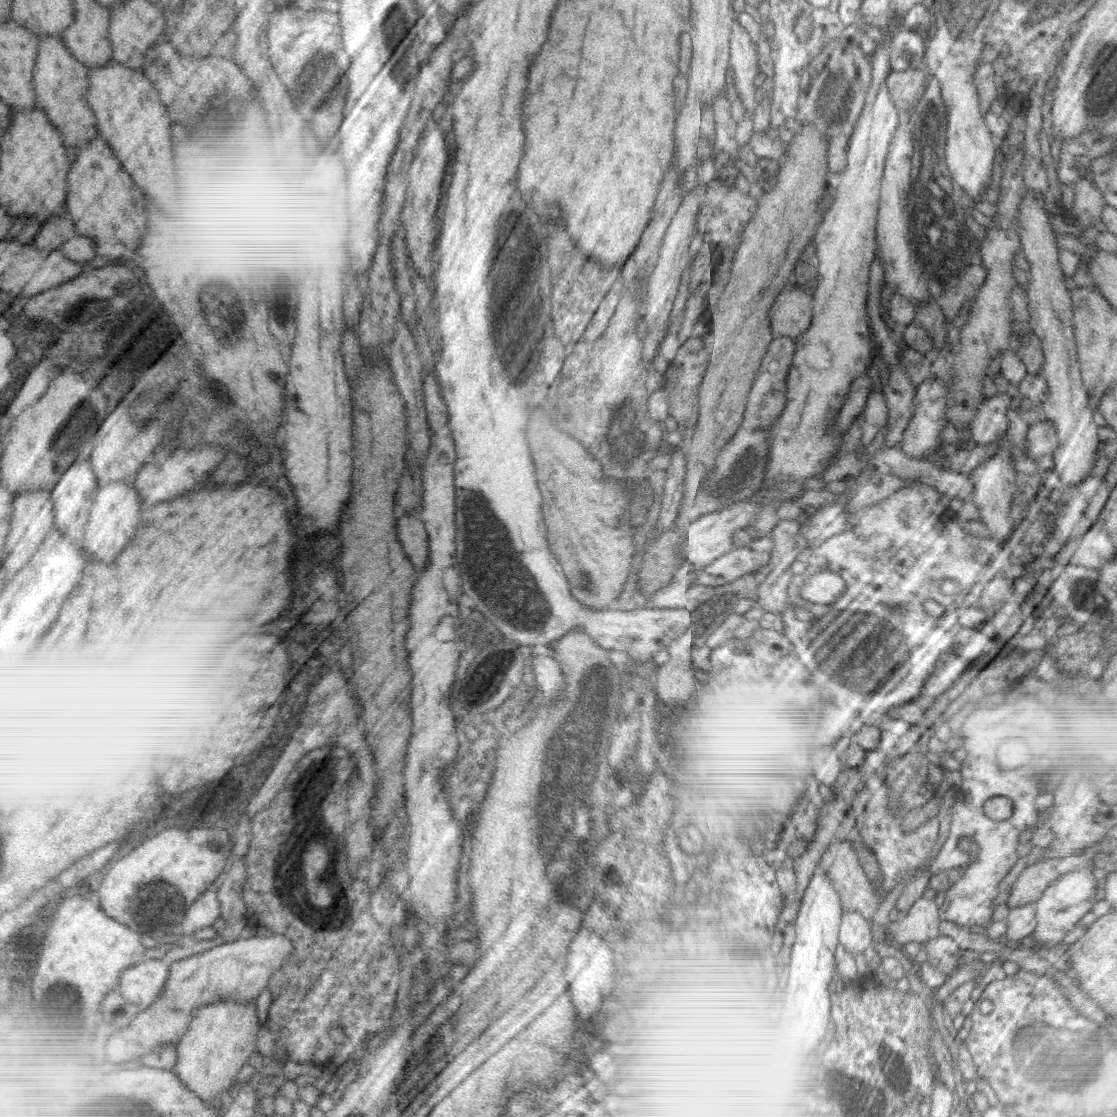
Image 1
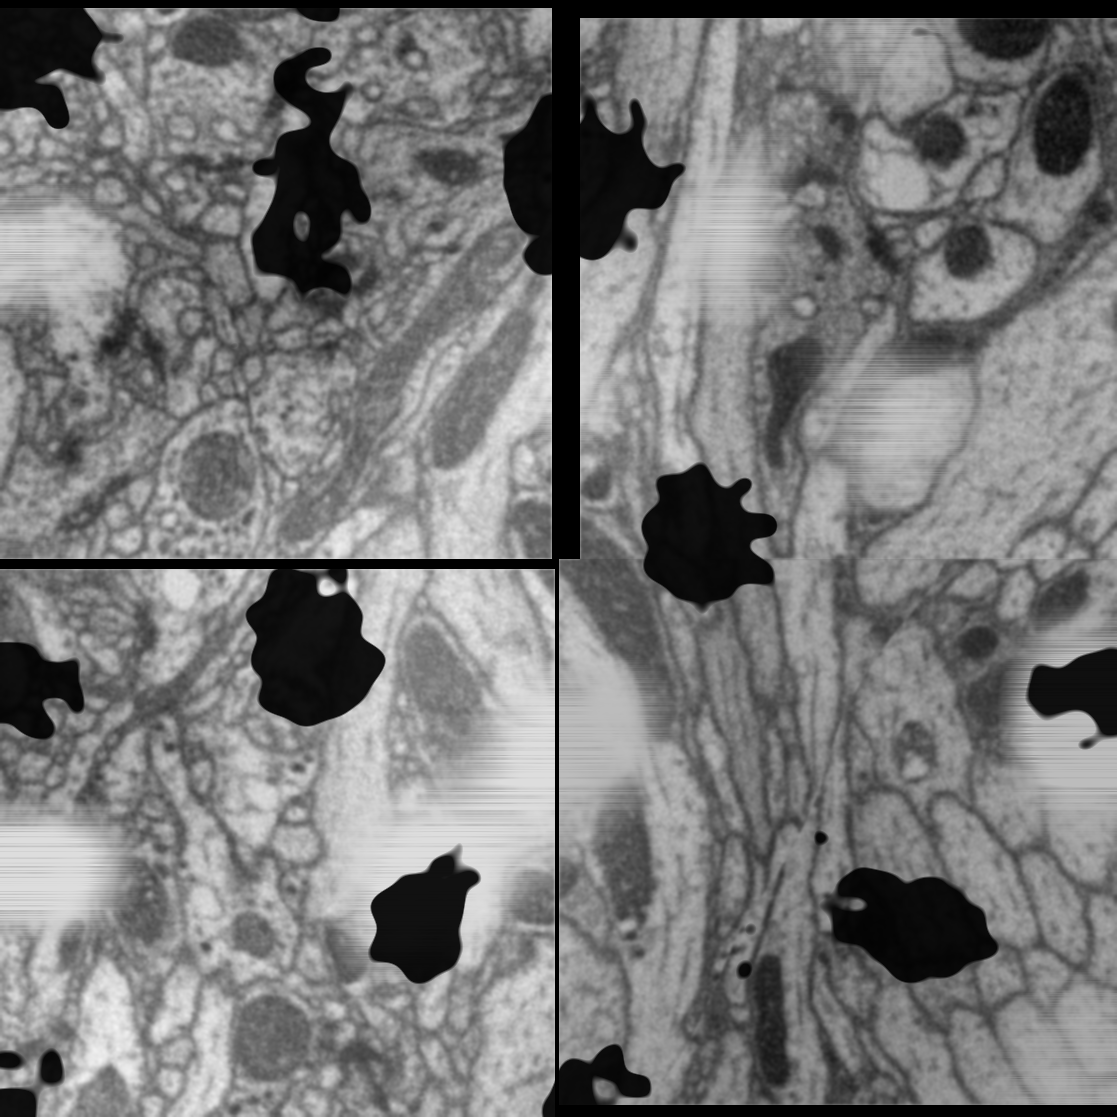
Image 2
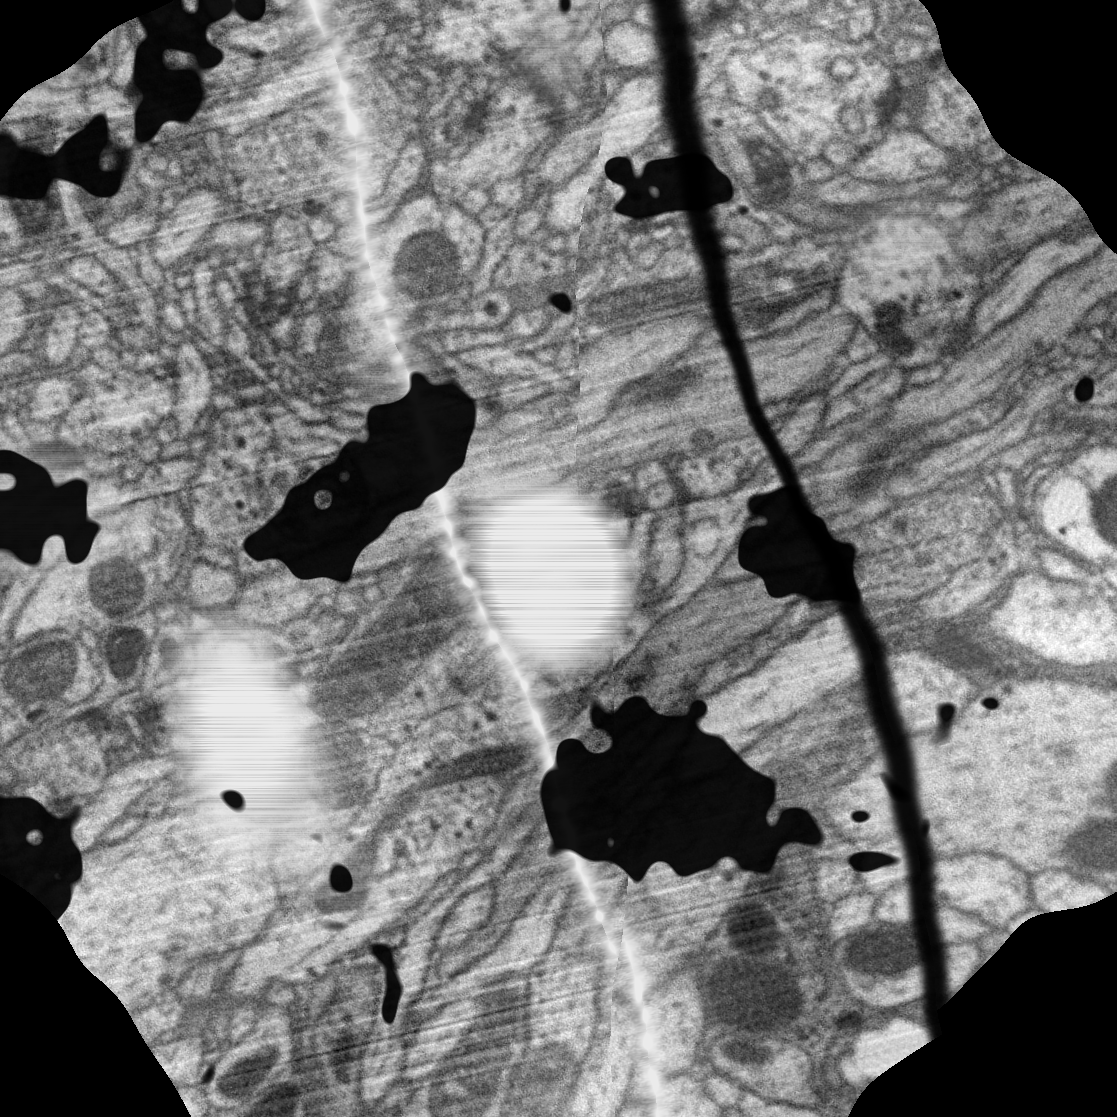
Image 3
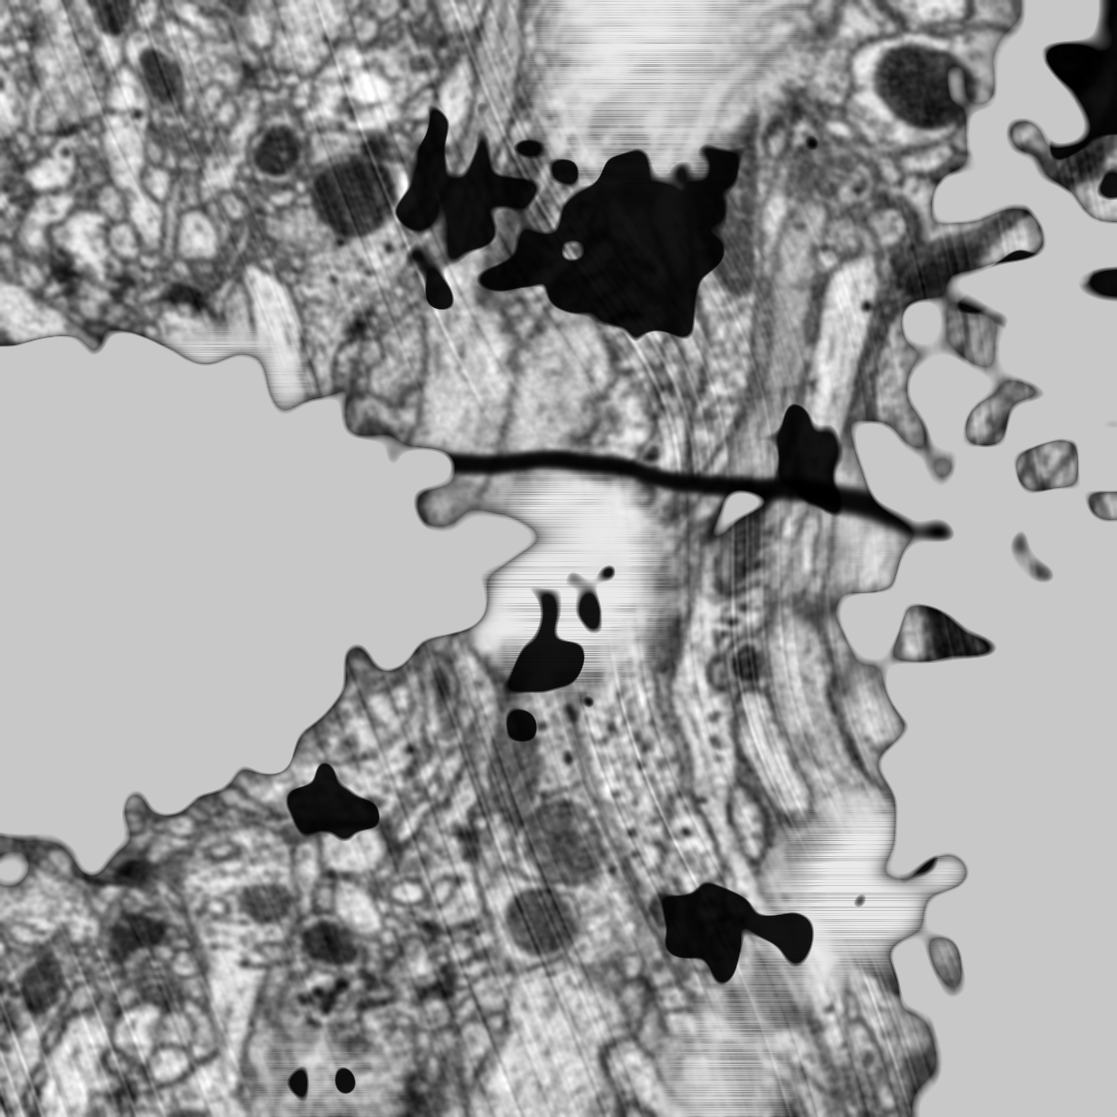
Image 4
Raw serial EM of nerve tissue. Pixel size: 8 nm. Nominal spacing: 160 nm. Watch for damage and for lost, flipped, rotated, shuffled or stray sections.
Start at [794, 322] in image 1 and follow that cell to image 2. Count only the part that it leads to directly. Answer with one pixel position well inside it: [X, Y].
[293, 846]

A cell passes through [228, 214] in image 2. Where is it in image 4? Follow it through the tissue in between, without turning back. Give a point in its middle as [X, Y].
[198, 238]

